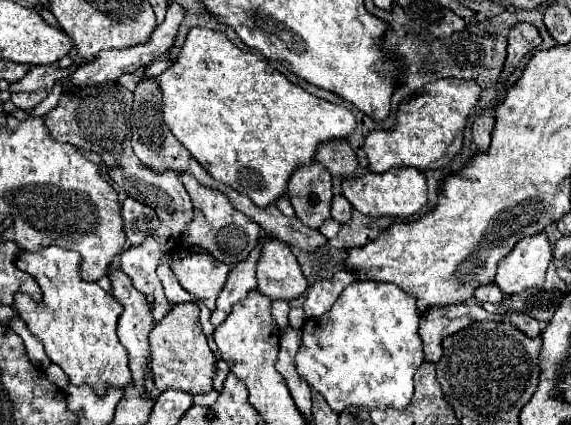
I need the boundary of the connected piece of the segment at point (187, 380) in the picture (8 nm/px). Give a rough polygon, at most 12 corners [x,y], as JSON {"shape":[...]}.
{"shape":[[197,304],[151,330],[159,392],[213,390],[217,358]]}

